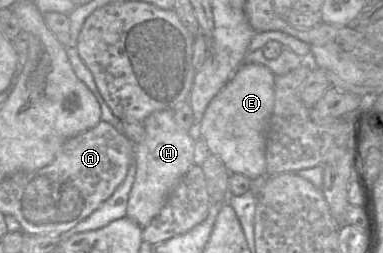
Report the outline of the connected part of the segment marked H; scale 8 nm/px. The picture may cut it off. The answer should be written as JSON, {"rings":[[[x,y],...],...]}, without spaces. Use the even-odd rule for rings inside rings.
{"rings":[[[173,110],[154,111],[142,122],[145,137],[135,144],[136,175],[128,197],[126,217],[145,228],[162,209],[172,189],[194,164],[195,140],[178,127]]]}

